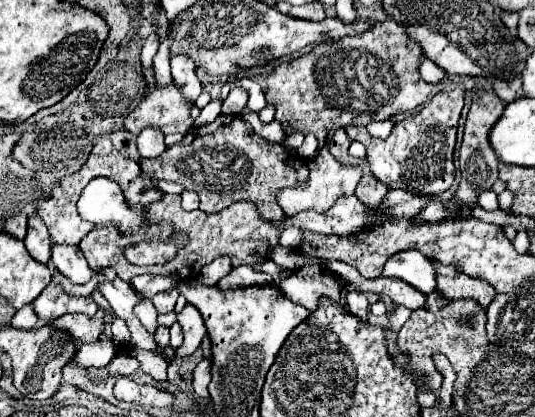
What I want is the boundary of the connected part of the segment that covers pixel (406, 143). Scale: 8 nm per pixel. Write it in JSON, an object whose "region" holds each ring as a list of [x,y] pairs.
{"region":[[[455,84],[451,90],[445,90],[431,98],[431,102],[419,112],[395,124],[389,138],[373,138],[363,126],[345,126],[349,138],[359,140],[367,146],[367,160],[371,172],[387,188],[403,188],[419,192],[421,196],[437,196],[451,188],[455,180],[453,150],[457,136],[457,122],[463,110],[463,88]]]}

